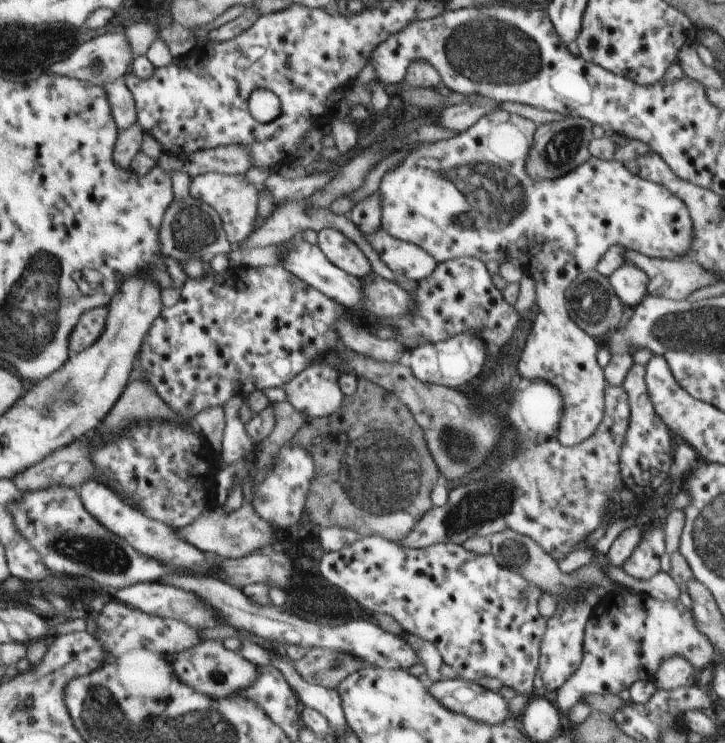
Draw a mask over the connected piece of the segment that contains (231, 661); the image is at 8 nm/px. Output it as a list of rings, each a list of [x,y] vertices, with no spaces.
[[[209,639],[199,646],[184,650],[170,657],[172,667],[179,674],[179,679],[192,686],[197,692],[212,697],[231,697],[253,684],[260,675],[258,665],[245,660],[237,651],[230,651],[223,647],[221,641]]]

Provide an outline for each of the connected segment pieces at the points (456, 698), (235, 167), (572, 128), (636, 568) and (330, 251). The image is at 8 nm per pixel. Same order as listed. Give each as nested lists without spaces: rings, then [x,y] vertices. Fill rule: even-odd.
[[[459,676],[441,678],[428,687],[428,691],[445,708],[485,724],[502,723],[509,718],[505,700],[495,692],[483,692],[473,682],[463,682]]]
[[[231,143],[224,147],[197,151],[184,160],[183,171],[186,171],[191,179],[199,175],[220,172],[221,174],[243,174],[252,166],[252,160],[248,152],[237,143]]]
[[[564,117],[537,125],[533,142],[525,159],[525,170],[532,179],[552,179],[573,170],[590,157],[588,144],[591,140],[592,122],[583,117]]]
[[[649,526],[642,530],[639,544],[622,562],[621,568],[631,578],[646,581],[659,572],[659,554],[663,554],[663,534]]]
[[[321,228],[316,233],[316,245],[331,264],[358,279],[373,273],[369,256],[365,256],[365,252],[361,252],[361,248],[353,240],[349,240],[349,236],[345,236],[345,232],[334,228]]]

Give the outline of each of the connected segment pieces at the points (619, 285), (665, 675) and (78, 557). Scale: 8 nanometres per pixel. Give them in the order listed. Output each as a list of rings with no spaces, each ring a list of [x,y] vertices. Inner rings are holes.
[[[623,264],[615,269],[608,281],[615,290],[617,298],[626,307],[636,307],[646,295],[647,275],[633,264]]]
[[[674,656],[661,661],[655,672],[653,684],[657,689],[673,690],[691,685],[696,680],[693,667],[684,658]]]
[[[54,484],[35,492],[24,493],[22,498],[22,501],[13,501],[8,506],[15,524],[22,536],[42,555],[42,559],[49,570],[58,575],[78,578],[88,577],[98,582],[101,586],[112,586],[116,589],[122,589],[137,583],[157,583],[165,575],[189,574],[188,571],[179,572],[178,569],[170,569],[168,565],[161,564],[160,561],[155,560],[153,557],[145,556],[142,552],[133,548],[133,545],[129,544],[124,538],[111,532],[88,511],[88,508],[85,508],[80,493],[73,487],[64,484]]]

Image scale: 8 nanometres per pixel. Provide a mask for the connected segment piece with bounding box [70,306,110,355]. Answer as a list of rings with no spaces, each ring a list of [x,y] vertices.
[[[109,306],[88,309],[81,315],[76,330],[72,332],[70,340],[71,354],[83,352],[86,348],[92,347],[104,334],[108,324]]]

